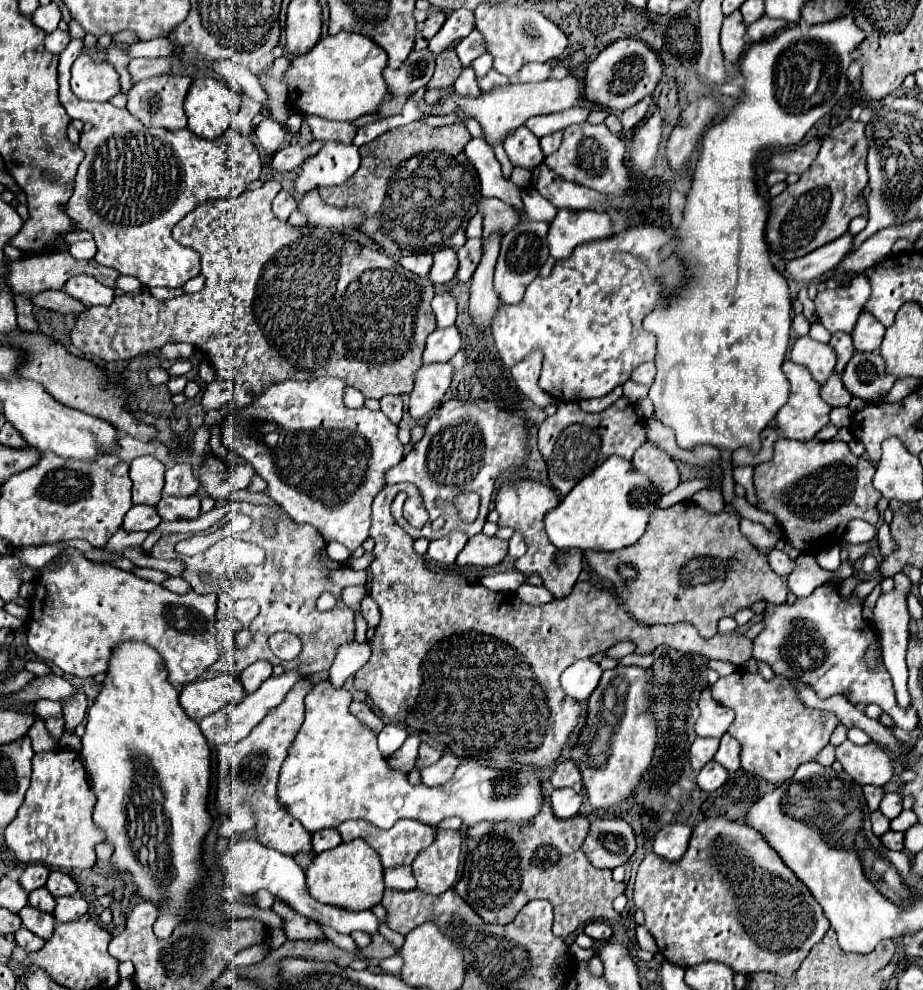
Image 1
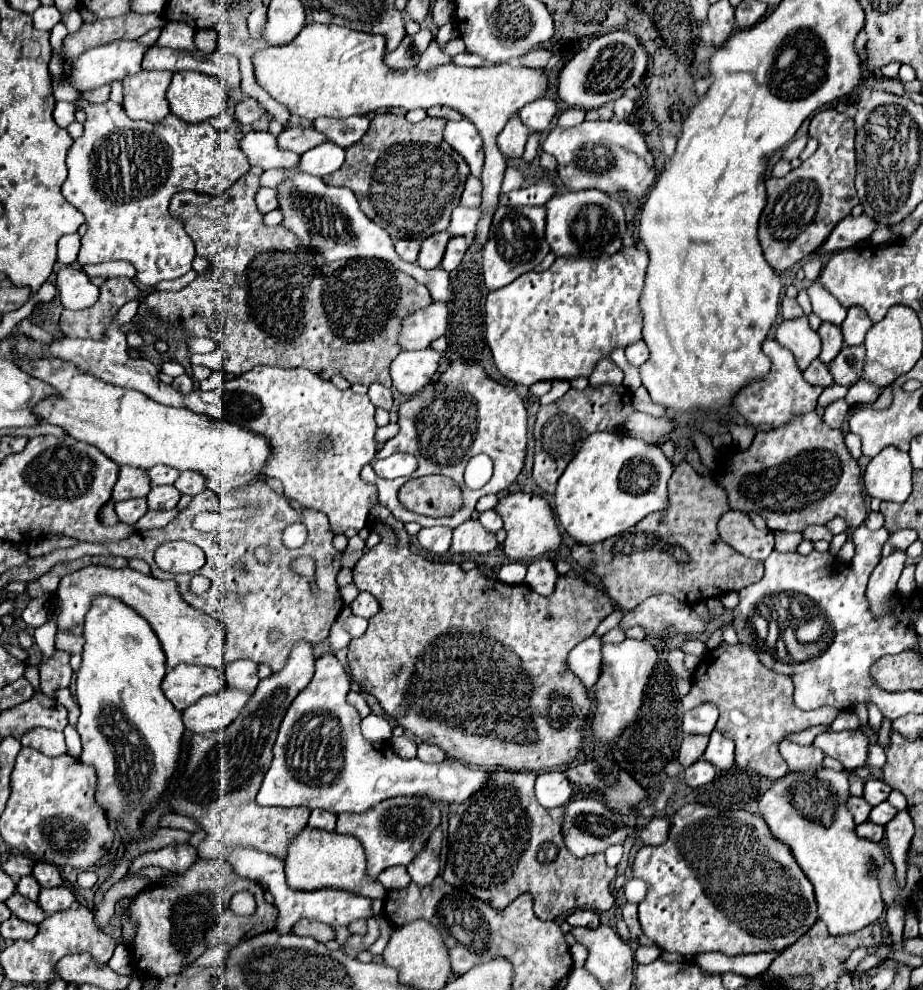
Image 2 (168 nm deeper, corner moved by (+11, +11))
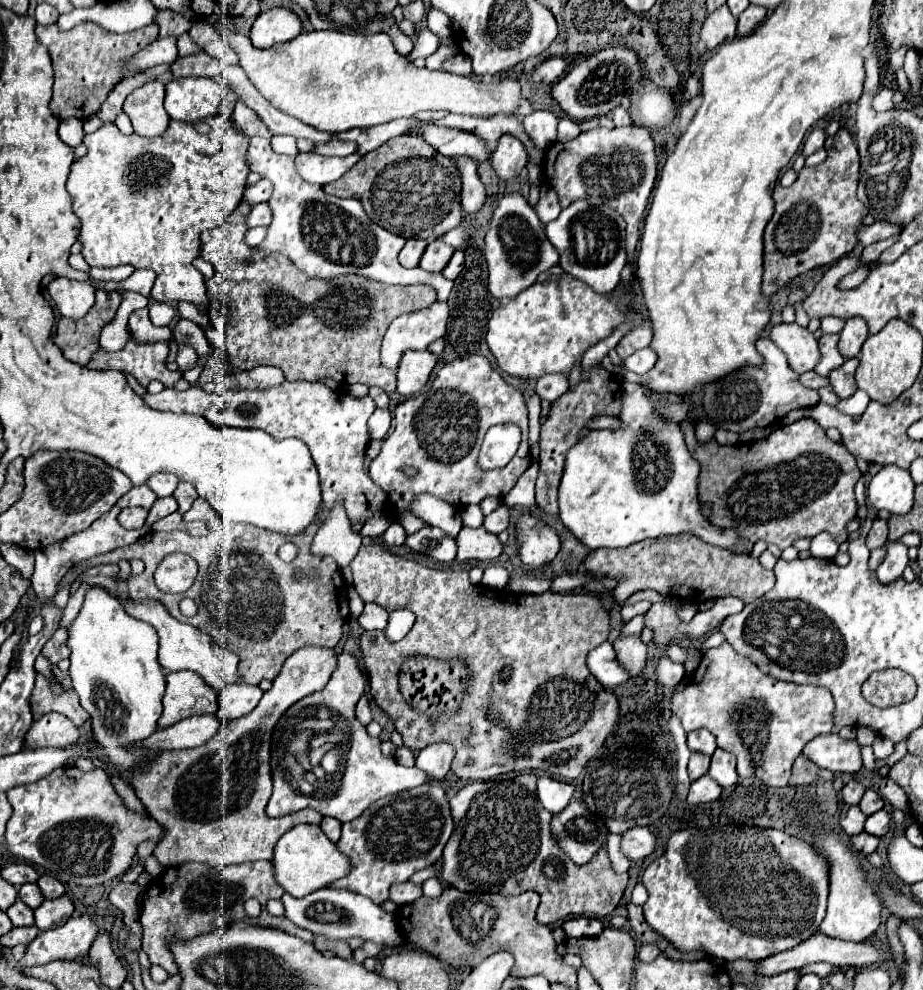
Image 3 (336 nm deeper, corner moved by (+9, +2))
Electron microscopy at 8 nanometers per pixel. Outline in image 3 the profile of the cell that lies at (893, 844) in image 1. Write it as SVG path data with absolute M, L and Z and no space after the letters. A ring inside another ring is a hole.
M867 832L853 836L853 838L851 838L851 842L853 842L855 850L859 850L863 856L873 854L873 852L877 850L877 846L879 846L879 838L877 838L877 836L873 836L873 834L867 834Z

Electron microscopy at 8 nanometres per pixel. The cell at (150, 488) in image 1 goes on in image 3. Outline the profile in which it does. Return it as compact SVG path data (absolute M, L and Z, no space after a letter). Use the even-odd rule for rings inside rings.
M135 486L131 488L127 494L123 494L119 500L117 500L117 506L123 510L123 508L129 508L129 506L143 506L143 508L151 508L153 502L157 500L157 496L153 494L153 490L149 486Z

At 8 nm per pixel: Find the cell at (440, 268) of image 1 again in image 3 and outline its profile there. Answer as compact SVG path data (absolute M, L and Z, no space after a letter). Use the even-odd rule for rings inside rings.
M435 240L435 242L427 244L427 250L423 252L419 266L429 272L443 272L443 268L449 264L453 252L455 252L453 246L445 244L443 240Z

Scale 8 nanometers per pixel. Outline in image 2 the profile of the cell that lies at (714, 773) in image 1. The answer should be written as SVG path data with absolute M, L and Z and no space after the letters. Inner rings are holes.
M701 759L699 763L685 769L685 783L689 787L701 787L705 783L711 783L713 777L715 777L715 767L711 763L707 763L705 759Z

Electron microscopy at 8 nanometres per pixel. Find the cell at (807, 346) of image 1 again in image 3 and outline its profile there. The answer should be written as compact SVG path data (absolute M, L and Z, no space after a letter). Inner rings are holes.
M795 322L773 326L771 340L785 352L789 366L797 374L805 374L813 370L821 358L821 352L813 334Z

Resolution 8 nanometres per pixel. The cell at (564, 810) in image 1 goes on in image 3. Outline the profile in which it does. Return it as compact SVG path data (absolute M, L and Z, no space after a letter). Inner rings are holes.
M541 774L537 782L537 796L545 810L549 810L551 814L557 814L571 802L573 786L567 782L559 782L547 774Z

